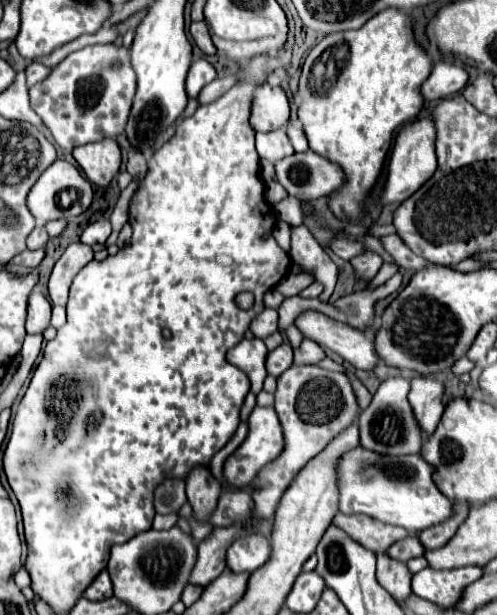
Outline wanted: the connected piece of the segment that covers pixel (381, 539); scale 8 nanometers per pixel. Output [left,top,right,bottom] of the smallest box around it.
[333,513,411,553]

